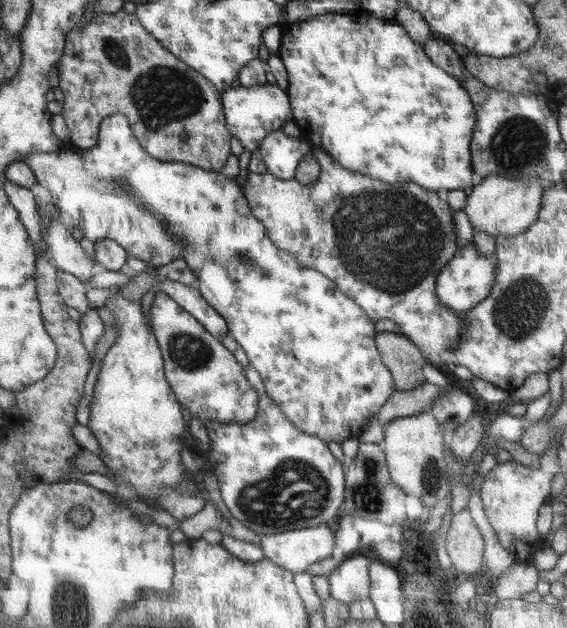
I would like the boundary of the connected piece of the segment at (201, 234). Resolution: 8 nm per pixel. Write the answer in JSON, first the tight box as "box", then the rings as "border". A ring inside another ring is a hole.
{"box":[22,114,395,444],"border":[[[113,114],[102,121],[98,129],[98,143],[94,148],[81,149],[73,143],[65,142],[57,151],[35,152],[22,158],[23,162],[33,171],[39,185],[49,190],[53,203],[61,212],[71,218],[74,227],[83,233],[83,237],[87,237],[92,242],[102,239],[118,241],[119,245],[122,245],[130,256],[142,259],[145,263],[154,265],[154,267],[170,264],[176,259],[184,259],[188,268],[193,271],[198,279],[196,287],[200,290],[203,299],[219,315],[223,316],[228,325],[228,333],[244,349],[249,359],[249,366],[253,367],[259,373],[259,376],[263,378],[266,393],[279,406],[279,409],[286,414],[286,418],[291,424],[301,432],[315,436],[326,443],[336,441],[342,444],[350,438],[358,439],[366,421],[375,418],[383,405],[387,404],[387,401],[395,393],[394,377],[391,377],[390,369],[383,365],[382,354],[377,346],[375,321],[371,320],[366,310],[358,302],[344,294],[339,289],[339,286],[334,281],[331,281],[326,274],[301,265],[295,256],[292,256],[291,253],[280,248],[275,241],[271,240],[269,230],[264,223],[254,217],[254,213],[246,201],[245,194],[242,192],[241,185],[237,183],[235,177],[226,176],[220,171],[212,172],[185,163],[167,163],[155,159],[139,143],[130,121],[123,114]]]}

